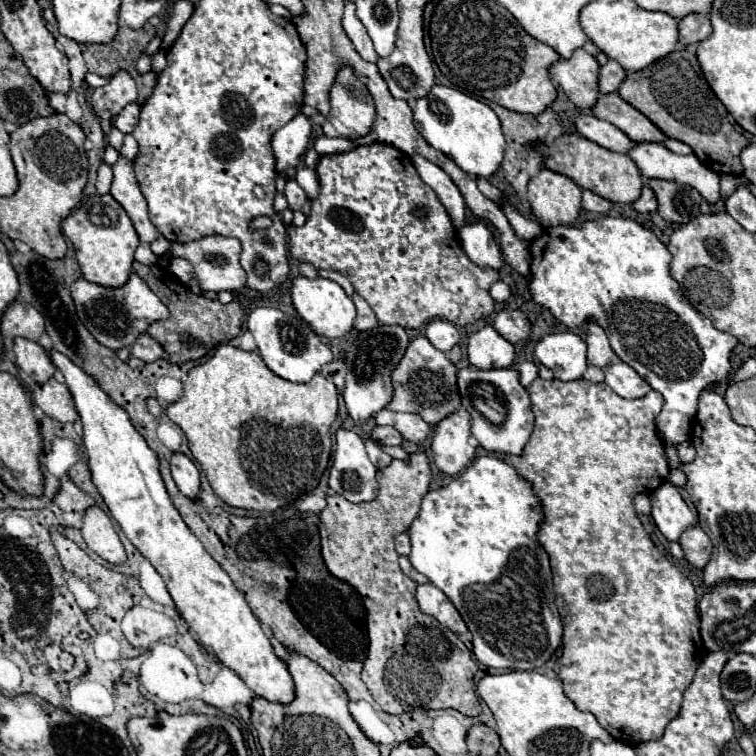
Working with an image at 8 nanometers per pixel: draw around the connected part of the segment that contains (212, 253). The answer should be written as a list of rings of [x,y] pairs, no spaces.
[[[211,235],[211,237],[201,237],[191,243],[171,243],[169,251],[163,255],[165,259],[173,257],[183,257],[191,261],[191,265],[197,271],[197,279],[203,291],[239,291],[245,285],[245,271],[239,265],[239,253],[241,253],[241,243],[239,239],[233,237],[223,237],[223,235]]]

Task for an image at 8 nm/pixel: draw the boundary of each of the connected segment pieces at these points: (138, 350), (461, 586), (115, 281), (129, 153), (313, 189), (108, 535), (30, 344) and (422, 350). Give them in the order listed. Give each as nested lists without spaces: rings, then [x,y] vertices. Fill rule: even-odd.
[[[147,333],[139,335],[139,339],[129,347],[129,351],[131,351],[133,357],[137,357],[137,359],[141,359],[145,363],[157,361],[157,359],[163,357],[163,347],[153,337],[149,337]]]
[[[485,453],[485,455],[477,457],[473,461],[473,465],[469,465],[449,485],[429,491],[423,497],[419,515],[415,517],[415,521],[409,527],[409,535],[411,535],[409,561],[411,561],[411,565],[419,573],[423,573],[435,587],[439,587],[451,599],[451,603],[461,613],[463,621],[467,623],[469,631],[473,633],[473,653],[475,653],[477,661],[487,665],[487,667],[495,667],[495,669],[537,669],[545,661],[549,661],[553,657],[553,653],[557,651],[557,647],[561,645],[563,625],[559,625],[559,613],[557,613],[557,607],[555,607],[555,591],[553,591],[553,575],[551,575],[551,567],[549,567],[549,555],[537,539],[537,533],[539,533],[543,521],[545,521],[545,513],[541,509],[541,499],[533,491],[533,483],[529,479],[525,479],[523,475],[519,475],[517,469],[507,465],[503,459],[499,459],[491,453]]]
[[[97,195],[73,209],[63,221],[63,233],[73,243],[81,273],[87,281],[103,287],[123,287],[127,283],[139,237],[125,209],[111,195]]]
[[[125,135],[123,147],[121,147],[121,155],[125,159],[129,159],[129,161],[135,159],[135,155],[137,155],[137,141],[135,141],[133,135]]]
[[[299,167],[299,169],[297,169],[297,175],[295,175],[295,181],[305,189],[305,193],[307,193],[309,199],[315,199],[315,197],[317,197],[319,181],[317,181],[317,175],[315,175],[313,169],[309,169],[309,167]]]
[[[91,505],[85,511],[81,533],[83,533],[87,547],[93,549],[101,559],[109,563],[125,561],[125,549],[113,529],[113,523],[99,505]]]
[[[15,339],[15,347],[13,347],[15,355],[17,355],[17,365],[19,369],[35,383],[45,383],[49,381],[57,367],[53,365],[49,353],[35,341],[29,339]]]
[[[415,337],[407,347],[405,357],[393,371],[395,395],[393,395],[393,403],[389,403],[387,409],[417,413],[423,417],[425,423],[437,425],[445,415],[451,415],[453,411],[457,411],[457,407],[461,407],[455,375],[457,369],[443,351],[435,349],[427,337]]]

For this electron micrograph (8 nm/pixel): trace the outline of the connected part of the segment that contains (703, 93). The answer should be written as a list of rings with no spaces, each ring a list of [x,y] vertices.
[[[687,49],[673,51],[641,71],[631,71],[617,93],[645,117],[649,117],[667,137],[675,137],[691,145],[693,153],[715,173],[743,173],[739,155],[749,141],[729,121],[727,109],[703,77],[697,55],[689,53]]]

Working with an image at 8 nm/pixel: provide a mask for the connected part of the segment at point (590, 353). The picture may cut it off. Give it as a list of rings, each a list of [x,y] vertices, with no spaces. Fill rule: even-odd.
[[[591,321],[587,325],[585,341],[587,341],[587,361],[591,365],[603,369],[605,365],[609,365],[615,359],[615,353],[609,345],[609,339],[607,339],[605,331],[595,321]]]

